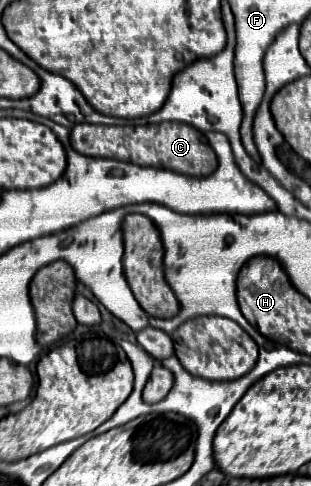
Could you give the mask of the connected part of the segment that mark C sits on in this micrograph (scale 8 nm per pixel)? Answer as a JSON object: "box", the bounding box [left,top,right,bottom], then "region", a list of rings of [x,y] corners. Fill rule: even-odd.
{"box":[70,122,218,176],"region":[[[160,122],[148,126],[98,126],[76,124],[70,130],[70,144],[80,154],[92,154],[100,158],[114,158],[140,166],[154,166],[174,170],[186,176],[208,176],[216,170],[218,160],[210,148],[206,136],[184,122]]]}

